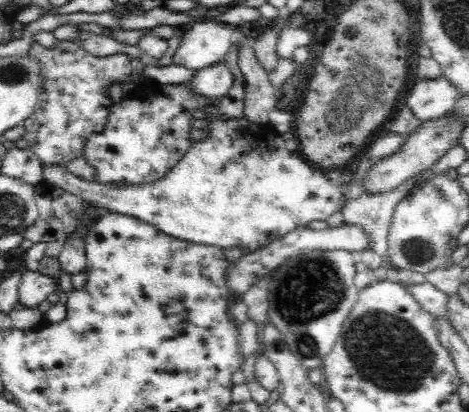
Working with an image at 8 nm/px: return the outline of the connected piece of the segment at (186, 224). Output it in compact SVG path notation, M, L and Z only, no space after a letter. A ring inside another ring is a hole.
M210 115L204 117L204 123L204 127L209 131L209 138L193 143L189 152L181 158L177 166L174 166L160 181L122 187L103 185L95 183L95 181L81 179L81 177L69 173L60 164L42 164L42 162L41 180L58 186L84 201L94 204L94 206L105 208L106 212L126 214L148 222L170 237L195 244L218 246L222 249L239 246L240 248L249 248L250 252L261 248L261 246L267 246L269 242L285 236L287 232L291 232L299 226L306 226L313 220L327 220L333 211L339 208L344 216L344 222L363 229L365 237L367 237L367 246L382 257L380 265L386 269L389 278L409 291L424 311L438 316L438 318L447 318L445 293L437 290L427 281L414 286L400 282L399 278L394 275L396 269L392 266L388 256L388 230L393 210L397 206L397 202L401 200L401 196L413 188L415 177L406 180L391 192L375 196L362 194L356 199L351 199L350 202L345 202L341 199L341 187L337 184L331 185L323 174L325 171L311 168L311 165L305 164L305 160L299 154L287 152L286 143L281 140L280 134L268 124L260 125L249 122L245 117L230 119L225 116L223 121L219 121L211 118Z

